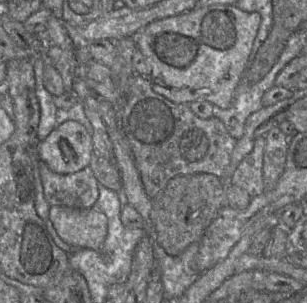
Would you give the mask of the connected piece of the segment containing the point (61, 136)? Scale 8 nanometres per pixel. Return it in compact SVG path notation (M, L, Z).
M70 121L57 126L38 144L35 152L53 172L73 174L88 168L92 137L81 124Z

